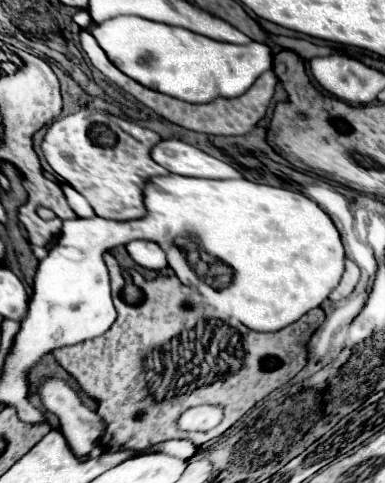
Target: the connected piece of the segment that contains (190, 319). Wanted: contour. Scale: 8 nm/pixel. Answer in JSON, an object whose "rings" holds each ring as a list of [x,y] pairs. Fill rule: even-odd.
{"rings":[[[104,254],[104,260],[110,270],[112,298],[114,298],[114,306],[118,310],[118,320],[114,324],[114,330],[110,328],[100,338],[94,338],[94,340],[76,344],[76,346],[58,348],[58,350],[54,350],[54,356],[62,364],[62,368],[68,370],[78,380],[80,388],[98,402],[98,414],[106,420],[106,426],[108,426],[104,432],[104,450],[108,450],[108,452],[116,452],[116,450],[124,450],[124,448],[144,452],[146,448],[166,442],[170,438],[188,438],[200,446],[200,444],[224,434],[256,402],[260,402],[272,390],[284,386],[308,364],[308,342],[310,342],[312,334],[316,332],[316,328],[320,328],[322,322],[326,320],[324,310],[316,308],[316,310],[308,312],[306,316],[302,316],[298,322],[294,322],[288,328],[282,328],[278,332],[270,332],[270,334],[254,332],[254,330],[248,330],[244,324],[240,324],[234,318],[220,320],[220,318],[208,316],[206,304],[202,302],[200,294],[196,290],[180,284],[180,280],[176,276],[170,276],[170,278],[158,276],[154,280],[146,280],[140,272],[132,272],[132,280],[142,292],[140,304],[128,302],[128,298],[124,296],[126,280],[122,276],[122,270],[120,270],[116,258],[112,254]],[[266,360],[274,360],[278,366],[266,368],[264,366]],[[198,404],[222,406],[222,410],[224,410],[222,422],[214,430],[208,430],[208,432],[180,432],[178,430],[180,414]]]}

